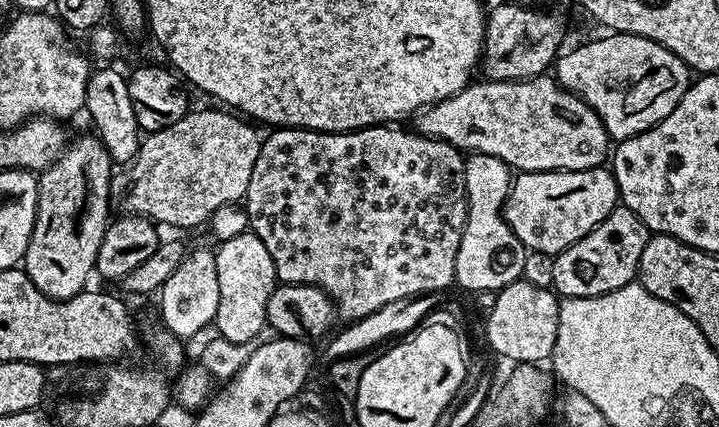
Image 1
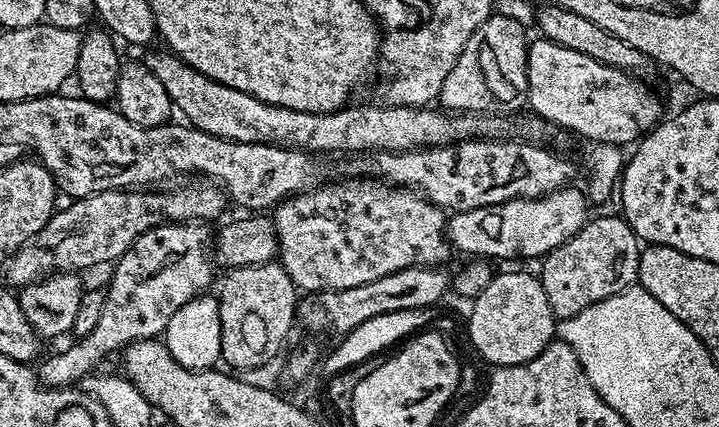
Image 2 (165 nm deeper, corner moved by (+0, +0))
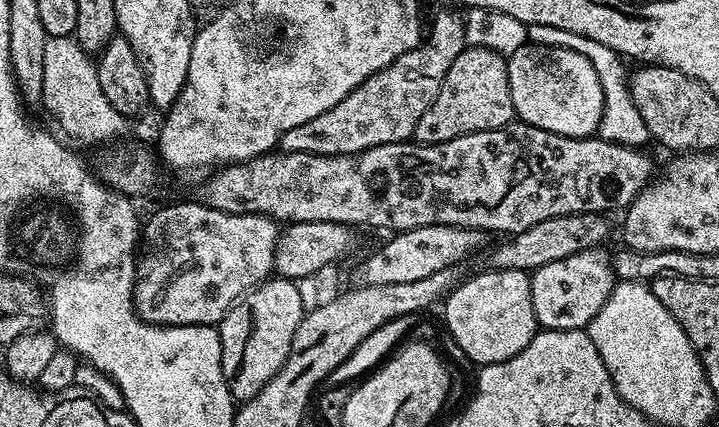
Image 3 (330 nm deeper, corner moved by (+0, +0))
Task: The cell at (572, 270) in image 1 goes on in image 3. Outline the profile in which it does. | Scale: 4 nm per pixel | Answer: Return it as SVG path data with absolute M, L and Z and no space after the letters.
M600 248L582 250L578 254L570 254L570 258L550 262L536 269L531 277L530 298L534 304L534 318L544 330L565 332L587 329L594 314L598 314L598 310L602 310L610 298L614 287L612 261L609 253L604 253Z

